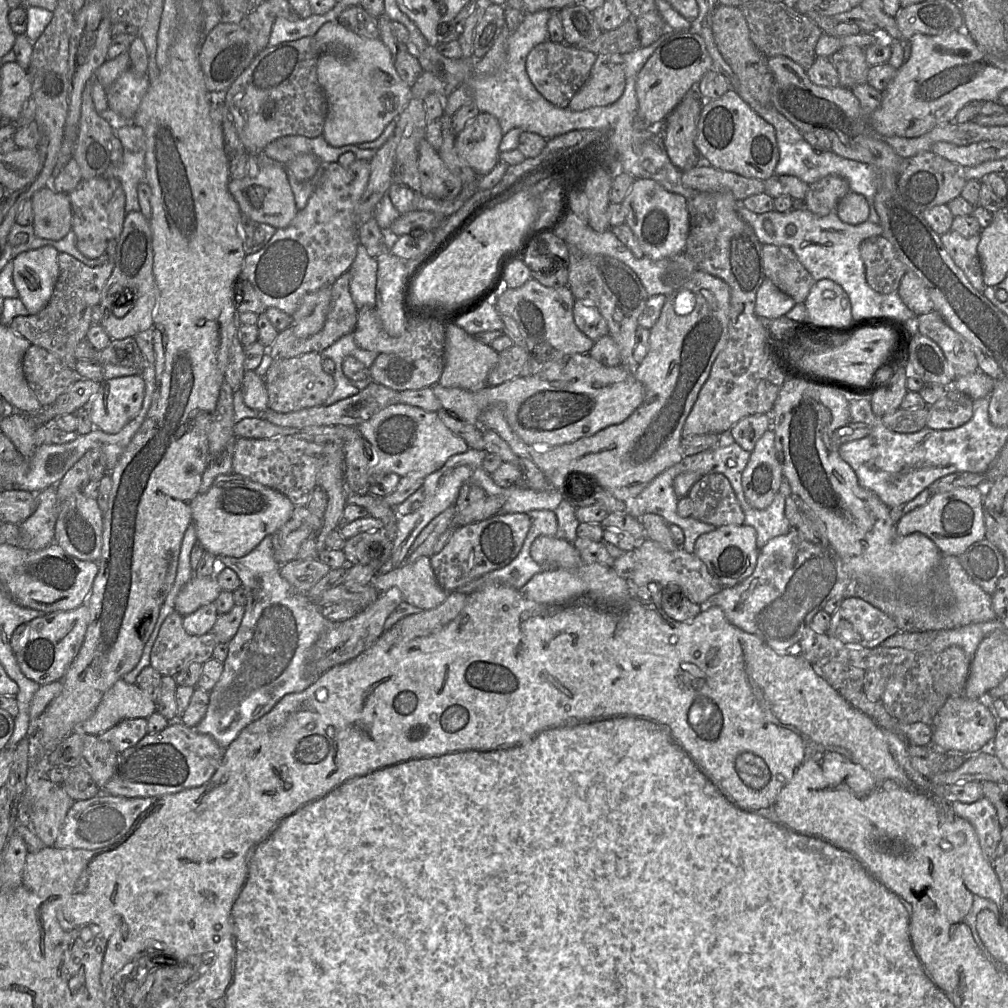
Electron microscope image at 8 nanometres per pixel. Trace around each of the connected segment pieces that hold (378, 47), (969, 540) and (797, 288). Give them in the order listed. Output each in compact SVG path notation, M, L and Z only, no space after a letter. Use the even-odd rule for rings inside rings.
M338 20L337 21L330 21L325 23L314 35L315 40L318 44L320 56L317 62L317 79L318 82L324 92L326 101L327 101L327 116L325 120L324 130L323 130L323 137L328 142L329 145L333 147L342 147L345 145L354 145L359 144L361 142L371 142L376 140L384 131L386 126L396 117L402 113L402 111L407 106L409 100L411 99L411 87L408 86L400 77L399 73L397 72L394 64L394 56L392 55L389 48L382 42L380 38L371 39L345 28L342 26ZM345 49L347 53L345 55L340 55L339 50Z
M959 487L931 495L924 505L900 518L896 524L896 532L899 536L922 533L936 544L942 554L959 556L970 545L985 538L983 498L984 491L980 487Z
M762 244L762 258L765 277L770 279L782 292L792 297L795 303L802 303L815 280L788 246Z

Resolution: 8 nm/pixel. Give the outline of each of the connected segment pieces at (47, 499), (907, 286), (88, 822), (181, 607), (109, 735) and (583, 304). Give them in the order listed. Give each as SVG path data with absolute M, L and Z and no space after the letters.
M56 485L49 486L44 490L37 493L37 506L35 511L31 516L29 516L25 521L20 524L21 530L21 545L14 545L20 546L21 548L30 549L30 550L40 550L51 543L55 542L55 524L56 519L59 511L59 504L57 502L57 493L56 493Z
M907 271L901 278L898 293L916 316L933 310L933 303L923 281L911 271Z
M101 793L93 798L75 801L66 815L54 846L76 849L108 847L123 838L139 816L156 800L155 797L125 797Z
M215 575L192 576L176 598L175 611L182 616L189 615L201 606L215 602L221 591Z
M130 718L119 722L98 737L111 744L118 752L135 746L144 736L148 734L148 720L146 718Z
M575 300L573 316L577 327L594 342L609 334L608 324L591 300Z

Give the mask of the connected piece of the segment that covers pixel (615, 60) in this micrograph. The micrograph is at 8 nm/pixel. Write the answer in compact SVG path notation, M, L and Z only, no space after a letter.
M598 54L589 76L575 93L568 107L573 111L609 105L620 98L626 78L622 54Z

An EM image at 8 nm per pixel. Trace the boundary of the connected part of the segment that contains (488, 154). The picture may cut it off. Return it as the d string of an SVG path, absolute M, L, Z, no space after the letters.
M479 113L457 135L458 155L478 176L489 173L499 162L499 146L503 133L498 119L489 113Z

